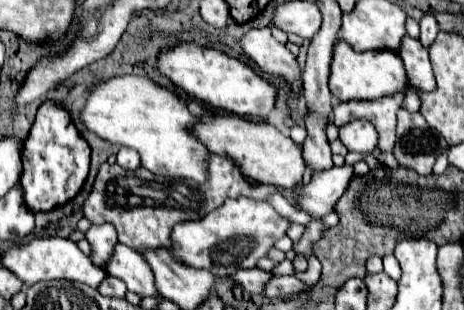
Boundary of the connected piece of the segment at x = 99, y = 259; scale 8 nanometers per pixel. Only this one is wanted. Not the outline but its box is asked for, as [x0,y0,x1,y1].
[86,224,116,266]

